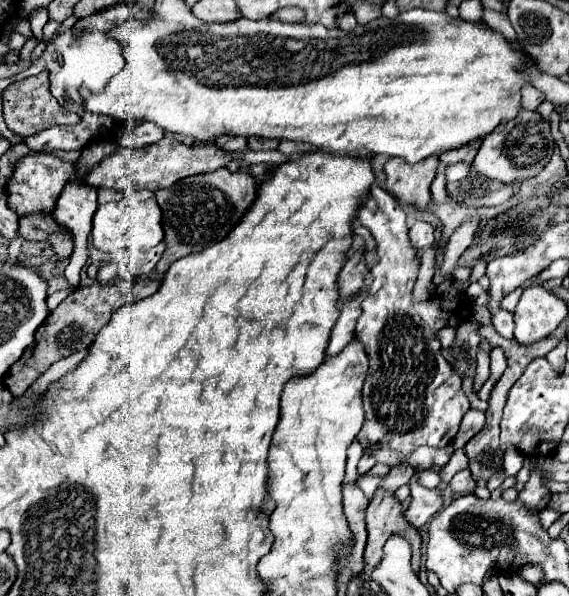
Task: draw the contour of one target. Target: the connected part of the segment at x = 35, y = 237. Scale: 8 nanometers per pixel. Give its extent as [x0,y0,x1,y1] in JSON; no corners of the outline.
[18,215,72,241]

